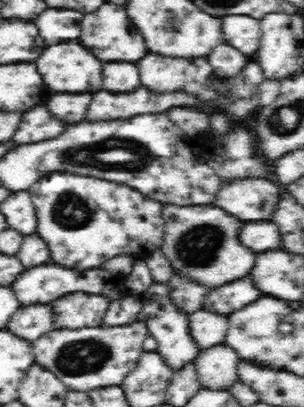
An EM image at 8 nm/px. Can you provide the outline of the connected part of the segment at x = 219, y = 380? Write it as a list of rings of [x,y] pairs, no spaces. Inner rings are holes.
[[[222,343],[201,350],[194,360],[203,387],[229,389],[239,379],[238,368],[242,359],[229,344]]]

